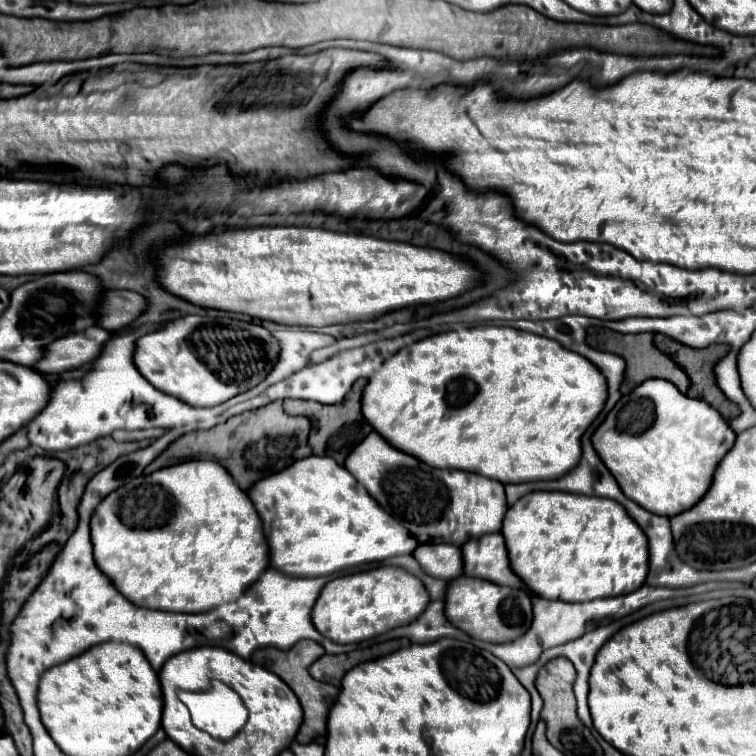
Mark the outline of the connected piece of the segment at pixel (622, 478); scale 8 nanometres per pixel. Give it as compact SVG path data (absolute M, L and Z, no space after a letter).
M651 378L641 382L631 394L621 396L621 400L613 406L613 410L609 410L605 420L593 432L591 442L597 456L615 476L619 488L629 500L637 502L641 508L653 514L675 516L703 498L713 480L713 470L733 448L735 432L707 402L687 398L667 380Z

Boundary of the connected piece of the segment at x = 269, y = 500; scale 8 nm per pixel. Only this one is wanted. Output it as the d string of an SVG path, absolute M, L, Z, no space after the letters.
M307 456L303 460L295 460L285 470L265 476L257 480L249 490L251 498L261 522L263 532L269 544L269 564L295 578L303 576L329 576L333 572L341 572L351 566L383 562L391 556L411 554L417 546L417 540L403 528L393 516L389 516L369 494L367 490L333 458Z

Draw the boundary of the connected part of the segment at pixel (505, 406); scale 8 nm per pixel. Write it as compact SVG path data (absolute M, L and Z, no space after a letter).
M475 326L475 328L461 328L461 330L441 332L441 334L423 338L419 342L413 342L411 346L405 346L391 358L387 358L373 372L373 376L369 378L369 384L363 390L361 414L373 426L377 434L381 434L387 442L391 442L393 448L399 448L401 452L415 456L417 460L429 466L443 468L443 470L475 472L485 478L499 480L501 484L519 484L519 482L533 482L533 480L553 480L563 476L563 472L569 472L579 462L579 456L581 456L579 438L597 418L597 414L603 410L605 398L607 398L607 384L603 384L603 376L595 372L595 366L587 364L583 356L575 356L575 352L563 348L559 342L545 336L531 334L531 332L519 332L507 326Z

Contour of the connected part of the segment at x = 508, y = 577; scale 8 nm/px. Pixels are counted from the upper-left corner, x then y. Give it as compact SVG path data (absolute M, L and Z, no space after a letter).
M499 532L467 540L467 544L461 546L461 552L463 552L463 572L467 576L479 576L495 584L527 590L509 568L505 540Z

